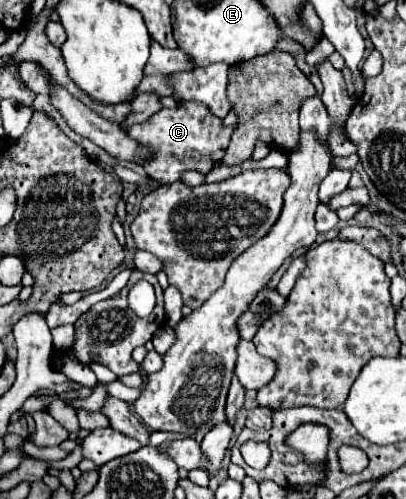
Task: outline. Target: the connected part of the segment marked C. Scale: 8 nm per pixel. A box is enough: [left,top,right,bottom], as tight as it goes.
[126,104,236,186]

